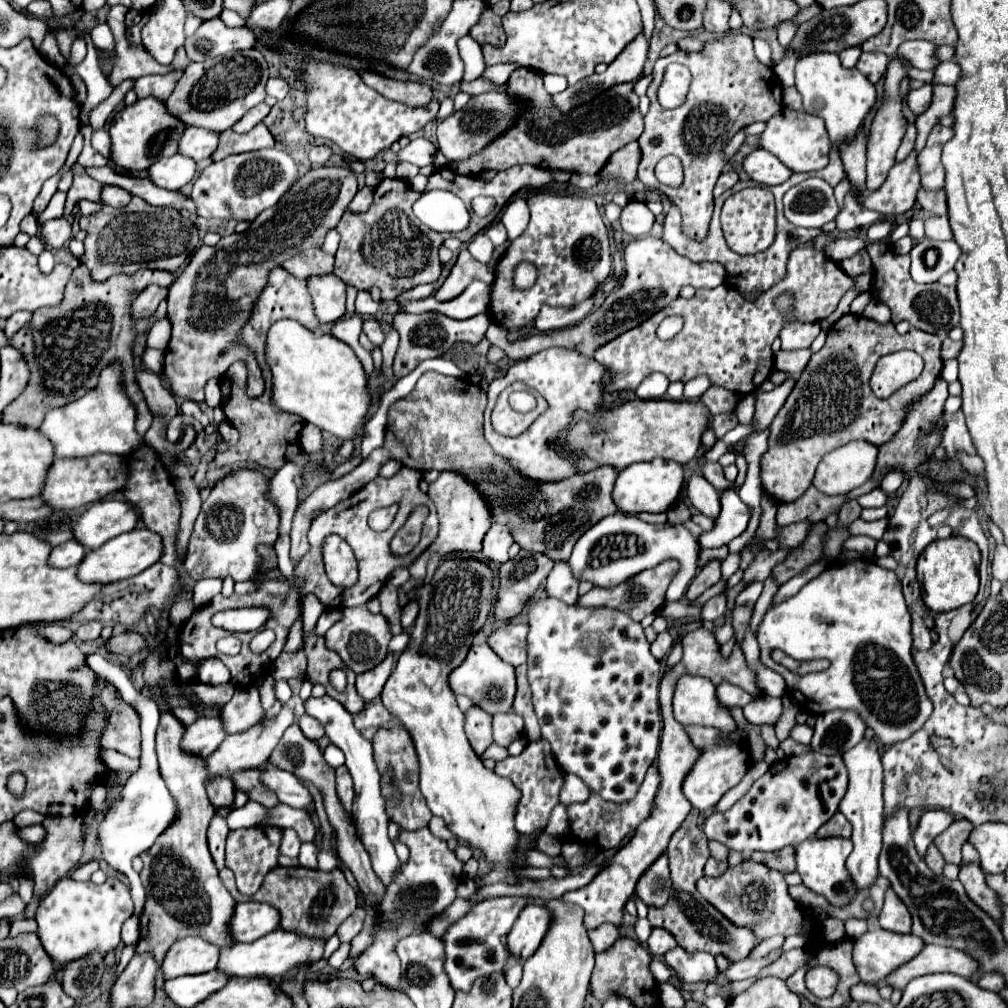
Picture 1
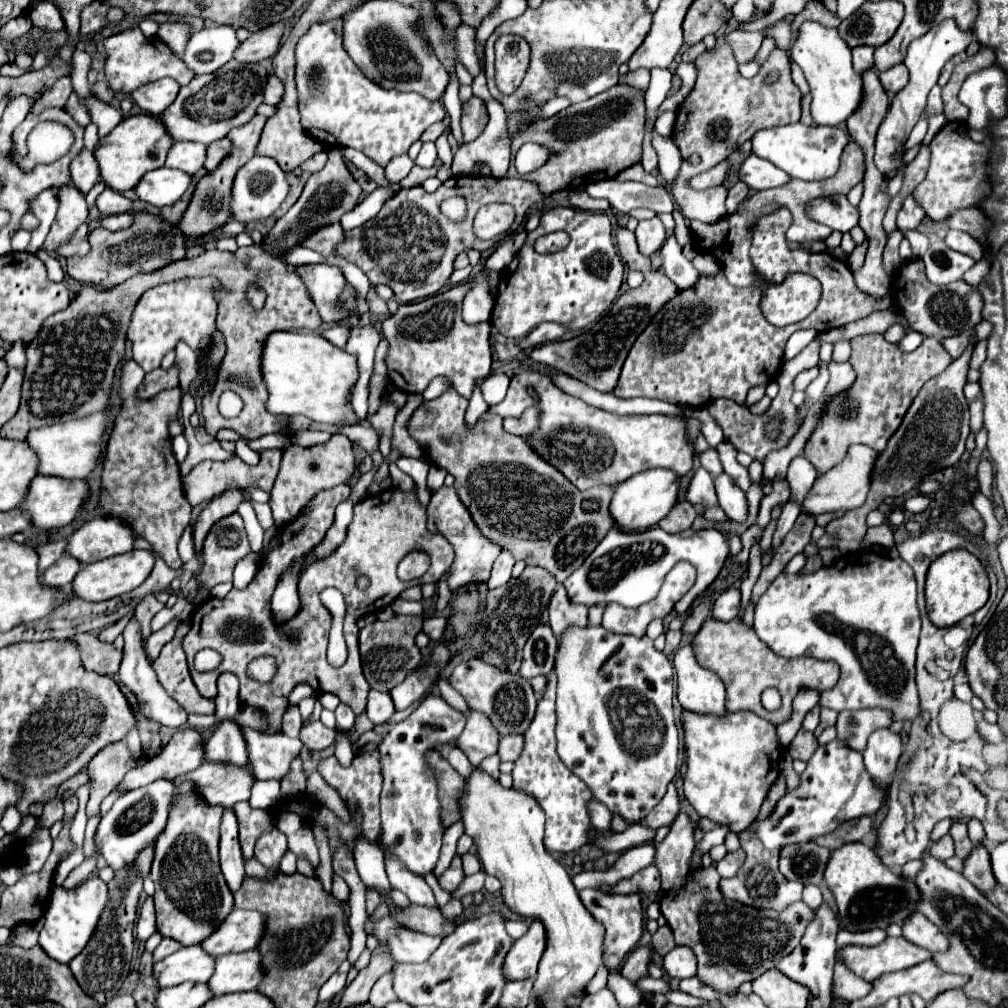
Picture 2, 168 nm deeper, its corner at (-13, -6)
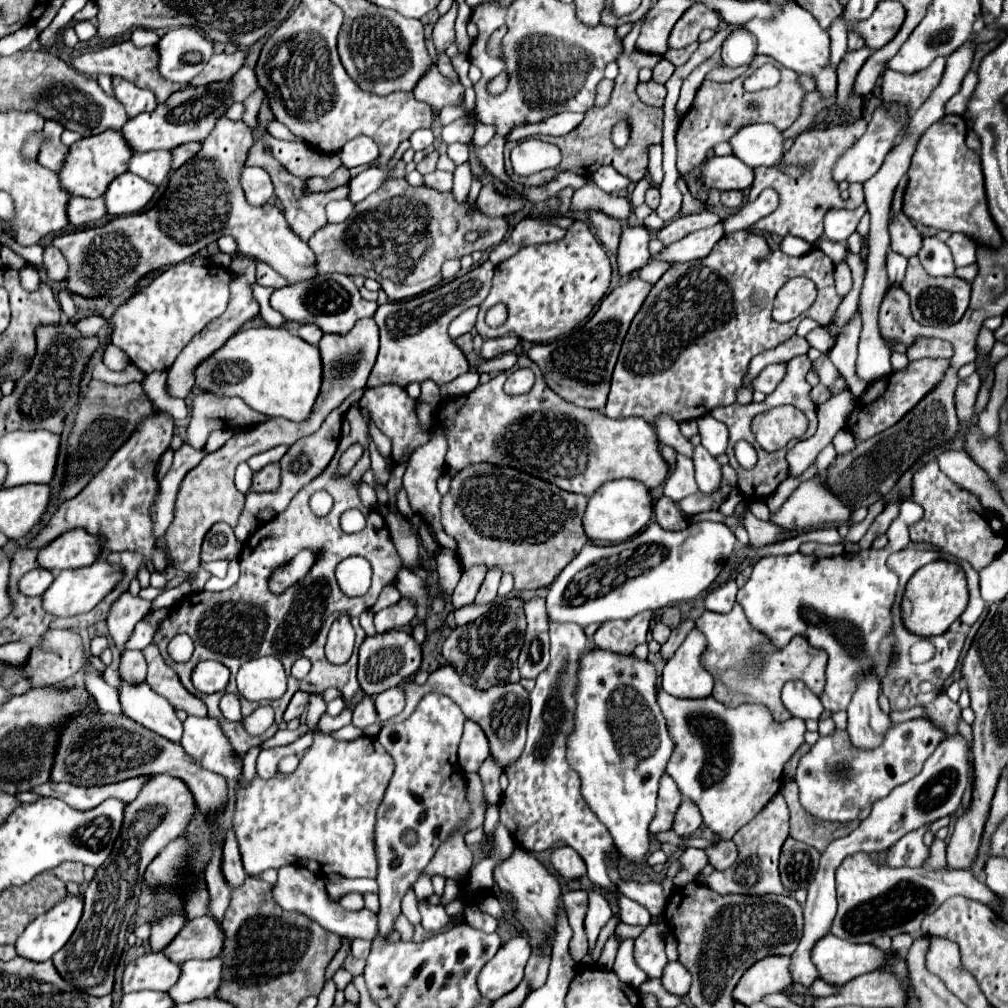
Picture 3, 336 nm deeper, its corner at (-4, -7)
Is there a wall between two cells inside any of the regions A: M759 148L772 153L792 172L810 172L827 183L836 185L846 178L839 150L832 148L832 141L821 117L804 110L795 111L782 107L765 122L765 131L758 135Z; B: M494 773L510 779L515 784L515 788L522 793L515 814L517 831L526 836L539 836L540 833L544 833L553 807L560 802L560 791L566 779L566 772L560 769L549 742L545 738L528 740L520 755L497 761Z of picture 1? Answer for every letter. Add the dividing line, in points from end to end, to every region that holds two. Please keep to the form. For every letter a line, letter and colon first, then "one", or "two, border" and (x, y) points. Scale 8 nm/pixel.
A: two, border (831, 147), (828, 152), (827, 163), (815, 173)
B: one

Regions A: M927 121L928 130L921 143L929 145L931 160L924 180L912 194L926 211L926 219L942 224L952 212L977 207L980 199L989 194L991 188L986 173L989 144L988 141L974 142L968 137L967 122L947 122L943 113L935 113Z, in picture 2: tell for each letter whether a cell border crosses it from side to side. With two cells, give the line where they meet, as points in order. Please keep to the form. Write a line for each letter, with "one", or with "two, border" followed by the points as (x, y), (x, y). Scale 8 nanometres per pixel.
A: two, border (946, 121), (930, 140), (929, 144)

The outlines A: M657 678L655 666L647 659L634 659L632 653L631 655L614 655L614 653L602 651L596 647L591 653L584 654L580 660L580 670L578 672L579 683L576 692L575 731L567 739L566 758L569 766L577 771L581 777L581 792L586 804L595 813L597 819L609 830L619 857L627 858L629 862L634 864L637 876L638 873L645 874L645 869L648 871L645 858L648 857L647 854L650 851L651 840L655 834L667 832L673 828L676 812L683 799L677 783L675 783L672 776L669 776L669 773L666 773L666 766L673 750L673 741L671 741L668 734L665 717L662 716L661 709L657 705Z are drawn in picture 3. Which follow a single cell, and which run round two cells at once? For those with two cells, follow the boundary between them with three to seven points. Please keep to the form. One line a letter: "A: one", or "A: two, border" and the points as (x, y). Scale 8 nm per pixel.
A: two, border (665, 773), (658, 780), (655, 812), (648, 826), (649, 831), (653, 835)

